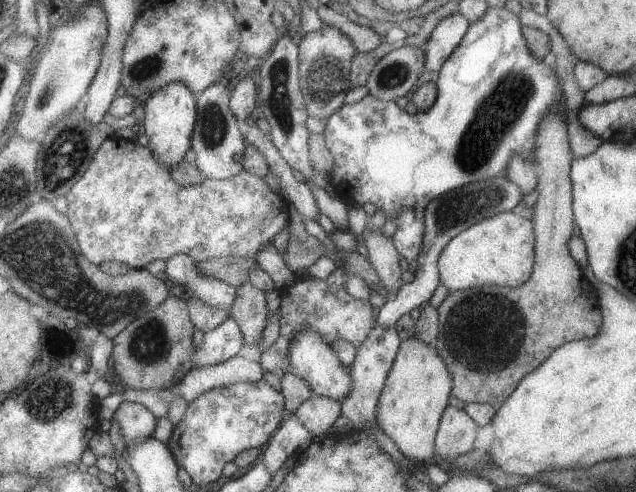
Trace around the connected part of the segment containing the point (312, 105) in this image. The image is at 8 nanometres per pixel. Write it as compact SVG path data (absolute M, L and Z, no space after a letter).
M323 24L321 30L307 32L296 41L298 46L298 82L308 116L329 118L343 105L343 98L351 88L349 77L351 61L356 50L339 28Z

